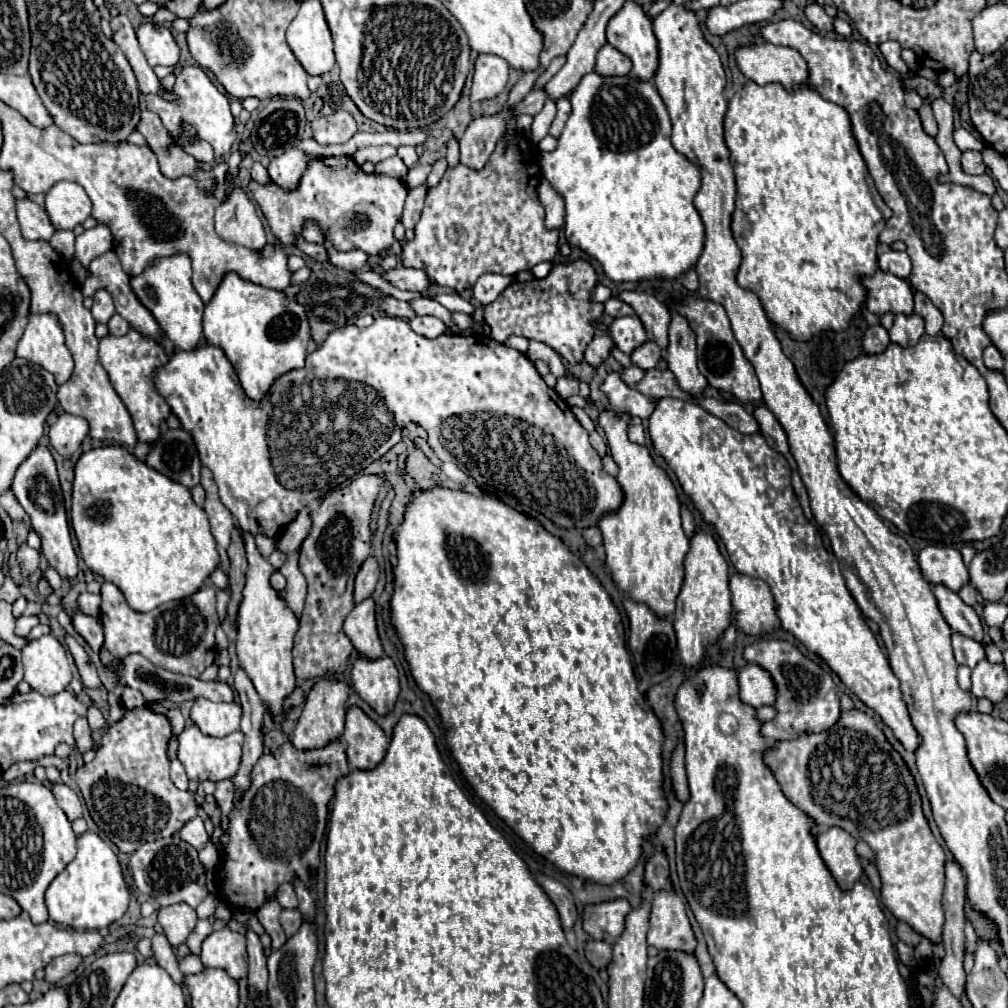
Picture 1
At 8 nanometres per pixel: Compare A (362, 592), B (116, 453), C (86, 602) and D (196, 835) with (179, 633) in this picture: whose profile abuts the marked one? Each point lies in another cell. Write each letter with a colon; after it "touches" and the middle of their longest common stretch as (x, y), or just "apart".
A: apart
B: touches (155, 607)
C: touches (100, 604)
D: apart

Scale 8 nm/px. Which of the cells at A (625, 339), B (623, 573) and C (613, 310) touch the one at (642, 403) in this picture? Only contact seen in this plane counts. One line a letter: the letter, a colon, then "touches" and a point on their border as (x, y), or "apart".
A: apart
B: touches (619, 413)
C: apart

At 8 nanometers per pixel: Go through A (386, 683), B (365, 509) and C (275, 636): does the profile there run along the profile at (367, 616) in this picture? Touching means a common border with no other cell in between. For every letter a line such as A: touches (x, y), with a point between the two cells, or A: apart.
A: touches (371, 657)
B: touches (344, 630)
C: apart

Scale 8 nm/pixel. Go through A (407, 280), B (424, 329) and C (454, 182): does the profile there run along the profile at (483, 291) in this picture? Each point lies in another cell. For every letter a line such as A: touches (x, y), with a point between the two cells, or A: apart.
A: apart
B: apart
C: touches (492, 273)

